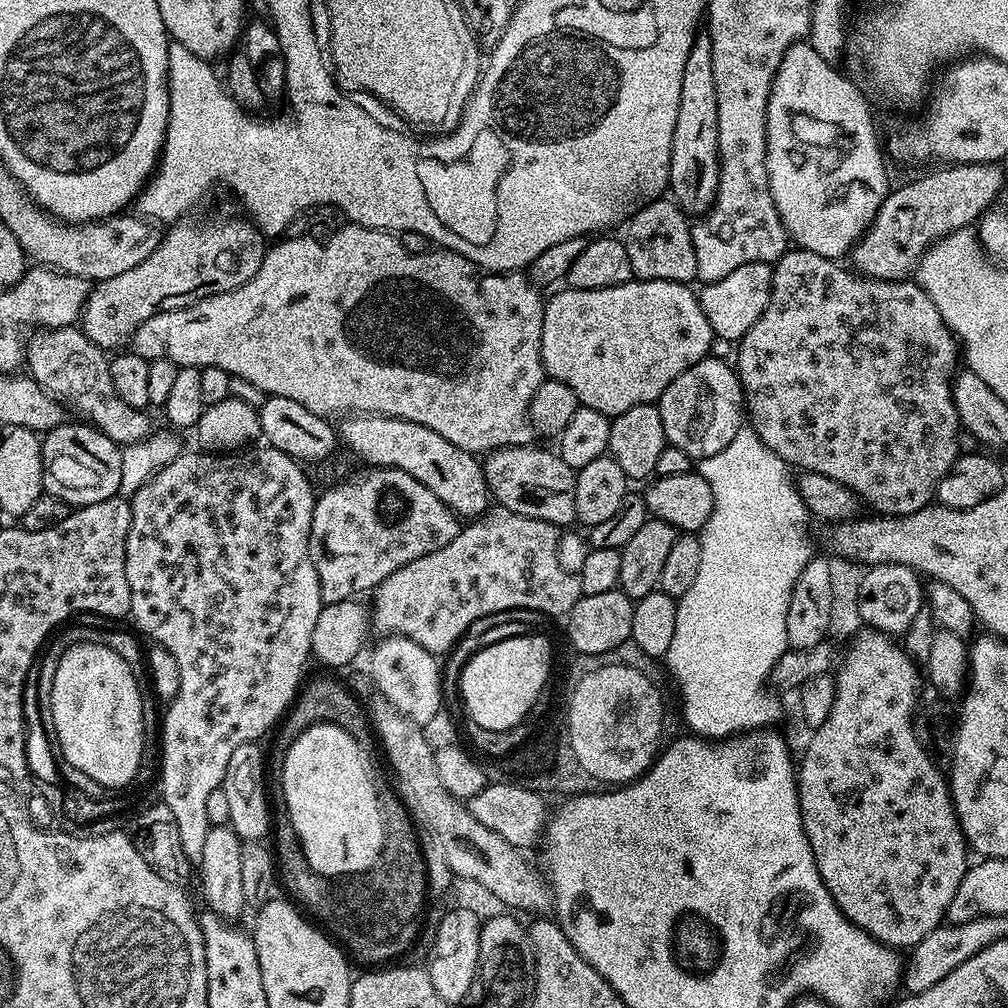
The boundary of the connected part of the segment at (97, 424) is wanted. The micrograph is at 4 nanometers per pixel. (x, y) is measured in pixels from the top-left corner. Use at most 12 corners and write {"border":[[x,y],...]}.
{"border":[[79,327],[40,330],[26,344],[33,380],[106,438],[154,432],[126,406],[110,356]]}

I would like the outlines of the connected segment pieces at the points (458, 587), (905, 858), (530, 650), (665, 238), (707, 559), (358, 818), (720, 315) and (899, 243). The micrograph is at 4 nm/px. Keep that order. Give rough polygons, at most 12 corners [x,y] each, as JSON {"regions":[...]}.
{"regions":[[[499,506],[394,570],[371,627],[448,652],[475,620],[567,617],[561,529]],[[865,627],[798,760],[851,924],[911,950],[970,849],[912,717],[922,668]],[[508,636],[468,660],[469,721],[506,730],[545,694],[552,644]],[[668,198],[641,203],[622,239],[635,279],[691,285],[692,224]],[[742,426],[666,672],[687,731],[767,729],[814,552],[790,465]],[[336,725],[285,754],[283,807],[318,876],[386,848],[365,753]],[[750,262],[699,289],[717,341],[738,342],[770,302],[773,265]],[[999,163],[954,164],[893,187],[850,253],[906,280],[1004,188]]]}

